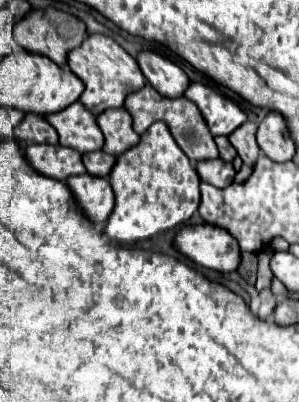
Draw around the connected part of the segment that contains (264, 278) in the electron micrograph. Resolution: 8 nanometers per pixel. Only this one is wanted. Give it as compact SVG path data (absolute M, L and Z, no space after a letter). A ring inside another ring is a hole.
M259 258L259 272L257 272L255 288L257 290L269 288L271 286L271 278L273 278L273 272L269 270L269 258Z

